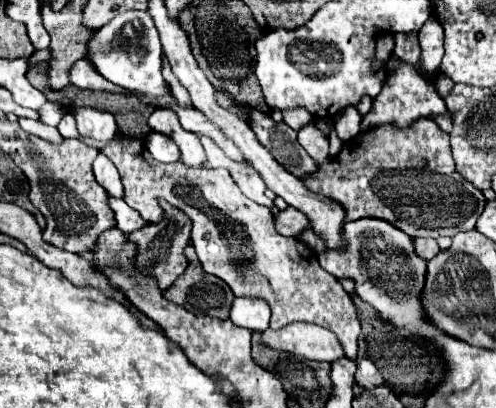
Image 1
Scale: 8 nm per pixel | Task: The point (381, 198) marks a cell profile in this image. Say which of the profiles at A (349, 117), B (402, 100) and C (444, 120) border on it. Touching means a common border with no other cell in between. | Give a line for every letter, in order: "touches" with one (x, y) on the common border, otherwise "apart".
A: touches (353, 137)
B: touches (394, 124)
C: touches (438, 126)

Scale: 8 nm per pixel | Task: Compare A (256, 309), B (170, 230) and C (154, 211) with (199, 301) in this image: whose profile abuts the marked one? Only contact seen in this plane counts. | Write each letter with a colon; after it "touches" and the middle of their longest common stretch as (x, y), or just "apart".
A: touches (230, 306)
B: touches (183, 271)
C: touches (209, 273)

